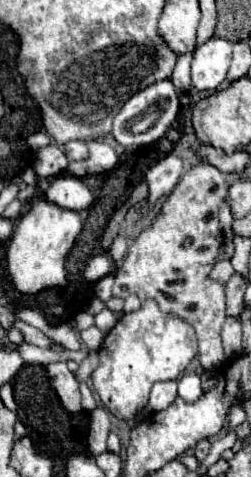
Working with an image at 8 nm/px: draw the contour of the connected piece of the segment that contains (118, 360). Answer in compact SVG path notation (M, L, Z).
M145 300L137 312L123 314L115 328L105 336L99 366L93 372L93 386L101 402L121 420L131 420L135 412L149 402L149 390L159 380L177 380L187 364L197 356L197 338L193 326L159 308L155 300Z

